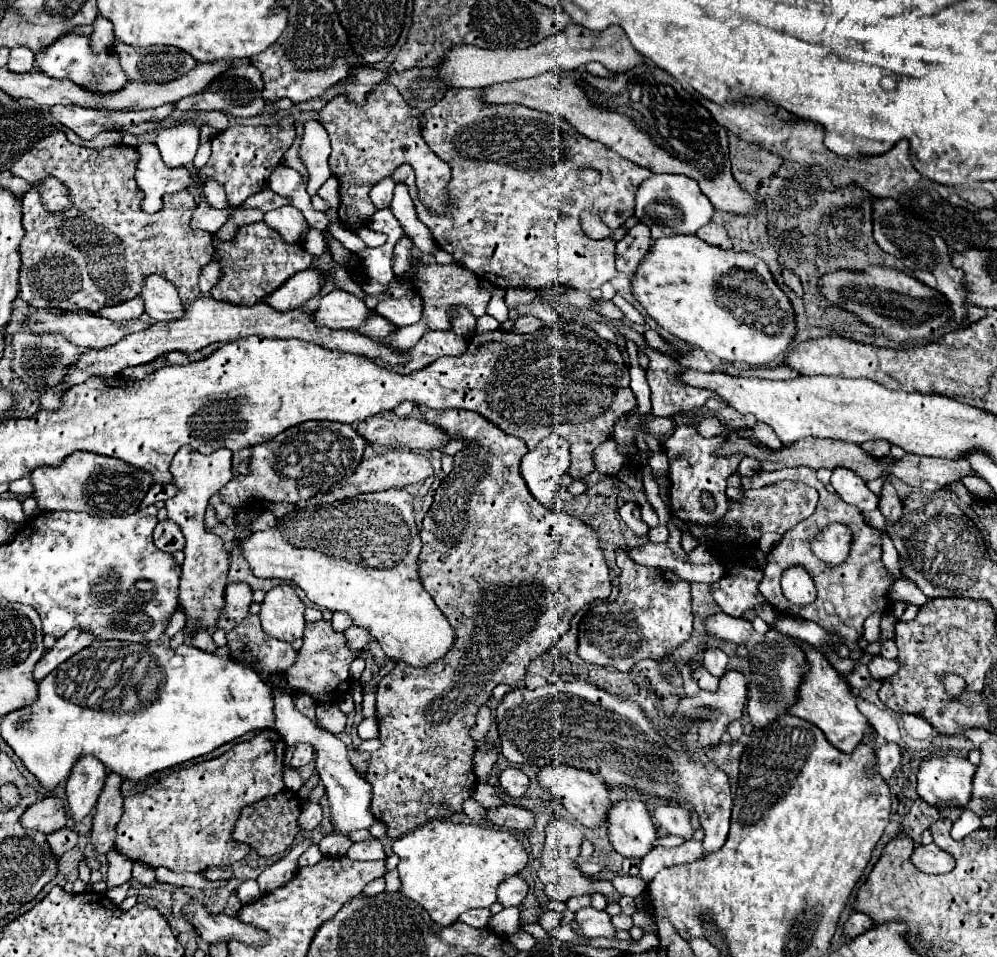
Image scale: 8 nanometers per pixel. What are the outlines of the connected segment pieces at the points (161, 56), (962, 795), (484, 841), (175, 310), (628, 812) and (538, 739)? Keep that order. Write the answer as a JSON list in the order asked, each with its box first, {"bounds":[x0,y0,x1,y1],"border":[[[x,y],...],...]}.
[{"bounds":[114,40,196,82],"border":[[[116,40],[114,50],[120,56],[122,70],[134,82],[170,82],[196,66],[196,60],[172,46],[136,48]]]},{"bounds":[918,756,976,808],"border":[[[930,756],[918,770],[918,794],[936,808],[964,808],[972,796],[976,766],[966,758]]]},{"bounds":[392,820,528,926],"border":[[[432,820],[406,836],[400,836],[392,844],[392,852],[400,858],[398,874],[400,874],[400,892],[418,902],[430,918],[440,926],[450,926],[458,922],[458,916],[472,908],[488,908],[496,902],[496,888],[498,884],[512,874],[518,874],[526,862],[528,854],[524,852],[522,842],[516,834],[496,828],[486,828],[478,824],[454,824],[450,820]]]},{"bounds":[140,276,182,320],"border":[[[148,276],[142,284],[140,298],[144,300],[146,314],[152,320],[176,320],[182,316],[182,302],[176,288],[162,276]]]},{"bounds":[608,800,658,858],"border":[[[622,800],[608,812],[608,834],[624,858],[644,858],[658,840],[658,828],[642,800]]]},{"bounds":[496,680,732,852],"border":[[[572,680],[560,684],[546,684],[536,690],[514,688],[502,698],[496,714],[502,754],[512,764],[528,764],[536,770],[544,768],[546,764],[566,764],[572,768],[594,772],[608,786],[632,788],[638,794],[656,800],[666,800],[672,806],[688,804],[690,810],[698,814],[700,826],[704,830],[704,852],[716,852],[724,846],[732,812],[732,792],[726,772],[714,762],[698,762],[688,752],[672,750],[658,734],[656,724],[646,716],[644,708],[638,702],[612,694],[604,688],[596,688],[586,680]]]}]

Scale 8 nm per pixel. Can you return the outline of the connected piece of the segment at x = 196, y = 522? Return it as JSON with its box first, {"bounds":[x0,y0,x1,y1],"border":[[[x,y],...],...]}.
{"bounds":[166,448,232,630],"border":[[[182,448],[172,464],[170,472],[174,476],[174,484],[178,488],[176,496],[166,500],[168,508],[168,518],[174,520],[184,536],[186,536],[186,546],[184,546],[184,566],[182,566],[182,576],[180,576],[180,608],[184,608],[188,620],[186,626],[188,630],[196,630],[196,622],[202,626],[214,630],[214,624],[220,616],[220,610],[224,606],[224,588],[226,588],[226,574],[228,574],[228,552],[224,548],[224,540],[210,532],[204,526],[204,512],[208,508],[208,500],[214,492],[218,492],[222,486],[226,486],[232,480],[232,452],[230,450],[218,450],[208,456],[194,452],[194,448]]]}

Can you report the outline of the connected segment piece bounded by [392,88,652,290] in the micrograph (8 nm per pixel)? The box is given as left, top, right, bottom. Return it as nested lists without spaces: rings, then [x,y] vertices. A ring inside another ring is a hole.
[[[450,88],[434,108],[422,114],[424,142],[452,168],[450,198],[456,208],[450,218],[432,218],[416,196],[412,166],[402,164],[394,170],[392,178],[408,186],[418,220],[432,230],[436,244],[452,254],[462,268],[500,288],[526,286],[542,290],[550,284],[564,284],[578,290],[594,290],[604,282],[610,282],[616,276],[616,242],[612,238],[592,240],[588,234],[584,234],[580,216],[582,212],[592,212],[600,216],[610,230],[620,228],[634,212],[638,186],[652,174],[646,168],[618,156],[604,144],[574,132],[572,126],[558,116],[550,116],[548,112],[538,112],[520,104],[486,104],[482,100],[482,92],[482,88]],[[580,166],[600,170],[602,180],[594,186],[582,184],[576,176]]]

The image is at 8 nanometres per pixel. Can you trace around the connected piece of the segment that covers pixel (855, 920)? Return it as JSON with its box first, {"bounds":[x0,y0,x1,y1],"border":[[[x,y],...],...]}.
{"bounds":[844,912,874,938],"border":[[[854,912],[854,914],[846,920],[846,924],[844,924],[844,936],[846,936],[846,938],[856,938],[856,936],[860,936],[862,932],[870,930],[872,926],[874,926],[874,922],[872,922],[866,914]]]}

